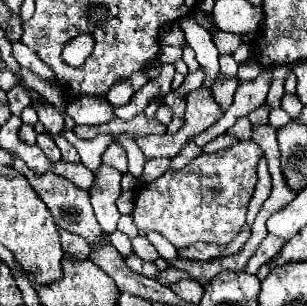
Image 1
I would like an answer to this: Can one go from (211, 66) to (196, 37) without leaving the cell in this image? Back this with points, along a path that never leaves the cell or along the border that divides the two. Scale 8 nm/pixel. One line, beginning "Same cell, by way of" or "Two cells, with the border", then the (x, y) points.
Same cell, by way of (208, 52)

